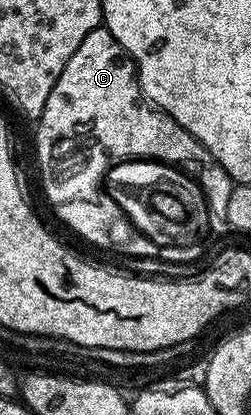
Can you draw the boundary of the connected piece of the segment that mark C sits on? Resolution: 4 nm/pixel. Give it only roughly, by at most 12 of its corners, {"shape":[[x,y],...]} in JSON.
{"shape":[[109,30],[83,36],[35,126],[75,148],[169,158],[226,225],[233,177],[141,92]]}

